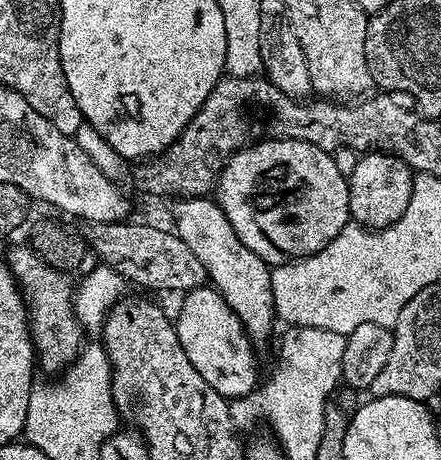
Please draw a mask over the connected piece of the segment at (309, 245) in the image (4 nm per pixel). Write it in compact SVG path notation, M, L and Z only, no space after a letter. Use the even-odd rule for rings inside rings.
M265 138L252 142L250 146L245 146L237 153L232 154L223 166L223 171L219 174L219 181L215 183L213 198L214 201L219 203L221 212L225 212L229 224L233 224L233 232L237 232L241 244L245 244L245 248L249 248L249 252L257 252L257 256L261 256L261 260L265 260L267 265L272 268L298 258L308 258L317 252L321 252L321 248L325 248L325 244L329 244L329 240L333 240L333 236L337 236L337 232L341 232L341 228L345 228L345 224L352 221L348 178L340 173L334 164L332 155L313 144L292 138Z

